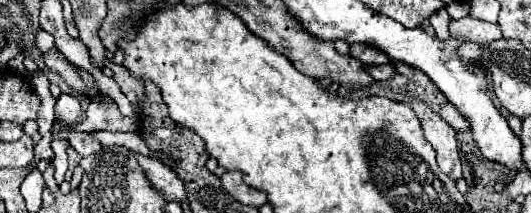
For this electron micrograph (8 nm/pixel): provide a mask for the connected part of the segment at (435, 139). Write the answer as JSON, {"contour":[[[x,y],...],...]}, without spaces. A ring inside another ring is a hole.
{"contour":[[[405,94],[403,102],[417,112],[423,134],[437,152],[437,162],[439,162],[441,172],[457,182],[461,178],[461,160],[459,160],[457,140],[455,140],[457,132],[445,120],[441,120],[437,114],[429,112],[429,106],[419,102],[419,98]]]}

